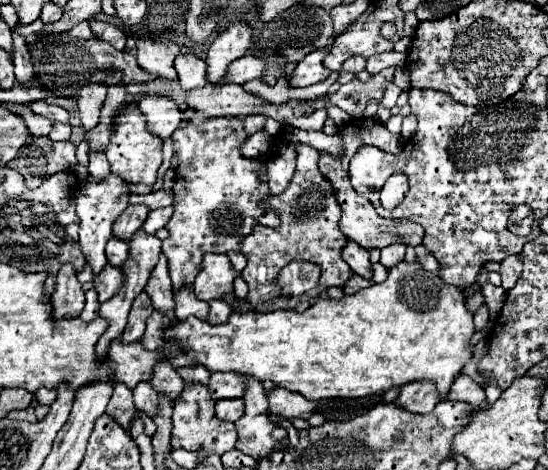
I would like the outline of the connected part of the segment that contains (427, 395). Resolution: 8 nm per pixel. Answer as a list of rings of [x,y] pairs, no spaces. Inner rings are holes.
[[[413,381],[401,387],[401,395],[397,397],[399,407],[411,413],[431,413],[435,405],[441,401],[441,395],[431,381]]]

